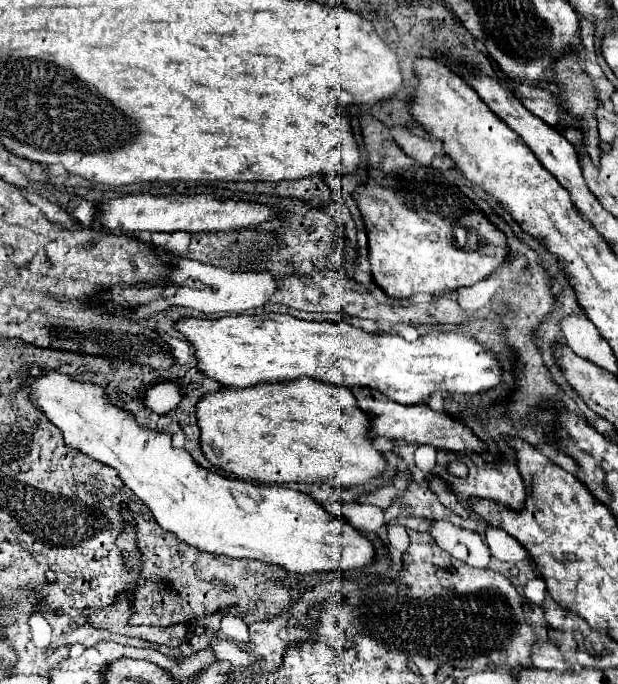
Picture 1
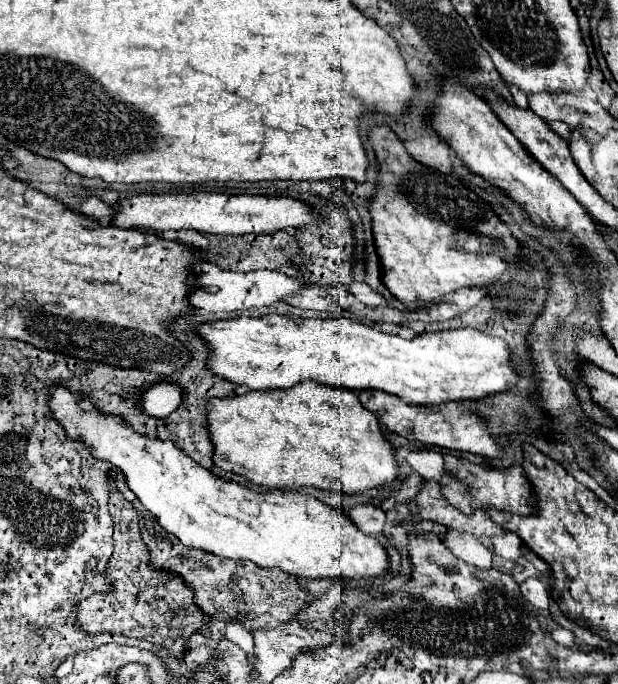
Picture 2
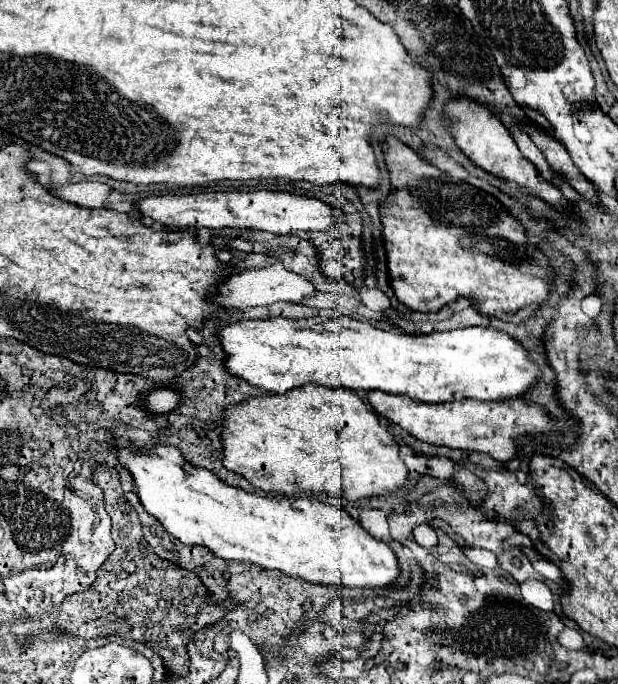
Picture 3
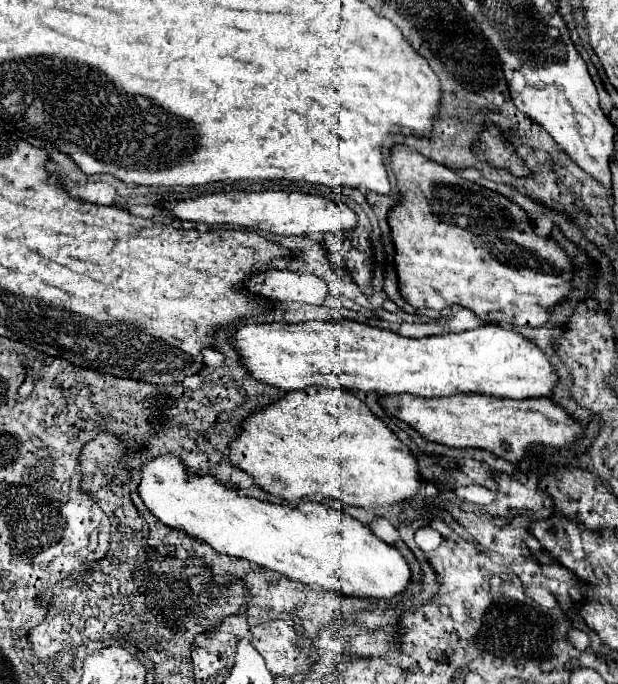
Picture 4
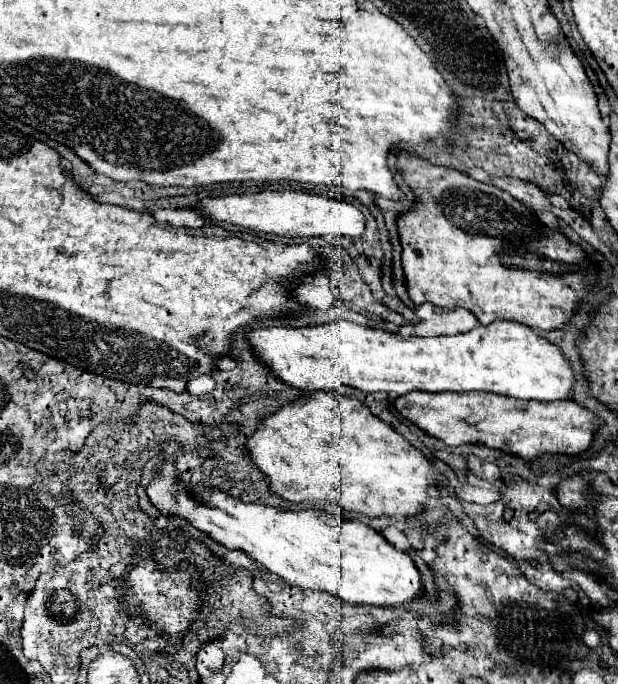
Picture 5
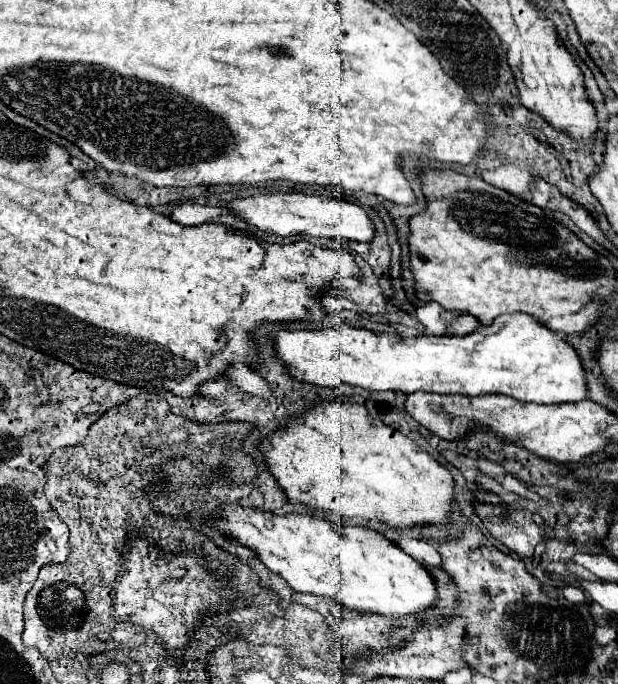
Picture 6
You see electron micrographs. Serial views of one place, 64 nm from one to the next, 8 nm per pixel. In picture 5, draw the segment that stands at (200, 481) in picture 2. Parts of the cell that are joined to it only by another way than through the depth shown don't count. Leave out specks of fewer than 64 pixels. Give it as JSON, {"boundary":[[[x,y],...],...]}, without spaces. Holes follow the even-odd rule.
{"boundary":[[[172,462],[156,466],[146,496],[162,516],[188,520],[224,548],[246,552],[248,558],[294,586],[322,590],[350,604],[374,606],[406,604],[422,592],[420,572],[410,556],[390,546],[374,528],[356,518],[334,516],[318,508],[278,510],[256,502],[244,504],[220,488],[194,486],[194,492],[188,492]]]}

